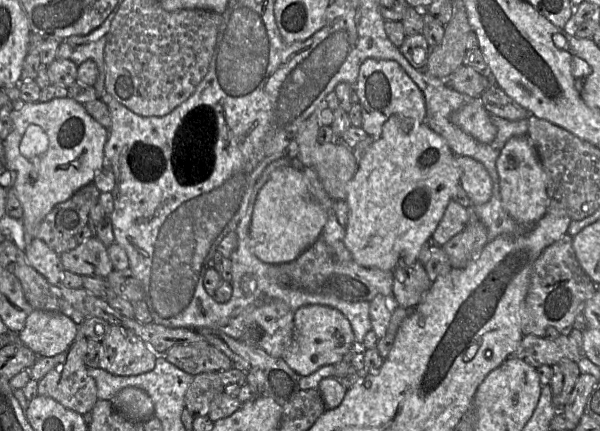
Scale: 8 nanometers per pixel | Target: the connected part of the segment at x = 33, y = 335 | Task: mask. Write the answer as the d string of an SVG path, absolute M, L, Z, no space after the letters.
M33 310L17 336L38 357L53 357L70 348L78 330L79 326L62 313Z

